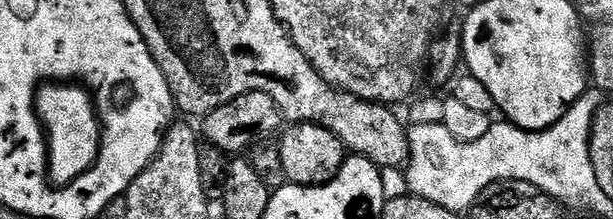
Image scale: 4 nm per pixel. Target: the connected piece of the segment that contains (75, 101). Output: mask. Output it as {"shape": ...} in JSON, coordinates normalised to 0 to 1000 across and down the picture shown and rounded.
{"shape":[[[70,388],[59,429],[59,516],[72,580],[73,626],[78,635],[78,813],[82,831],[88,840],[119,831],[160,735],[162,530],[148,434],[132,388]]]}

